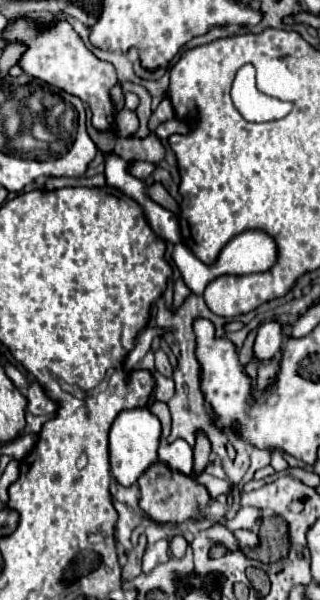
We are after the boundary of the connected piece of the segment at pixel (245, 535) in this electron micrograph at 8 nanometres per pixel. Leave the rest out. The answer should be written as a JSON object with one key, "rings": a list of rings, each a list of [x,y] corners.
{"rings":[[[233,530],[233,536],[239,540],[241,549],[254,548],[259,543],[259,538],[251,530]]]}

